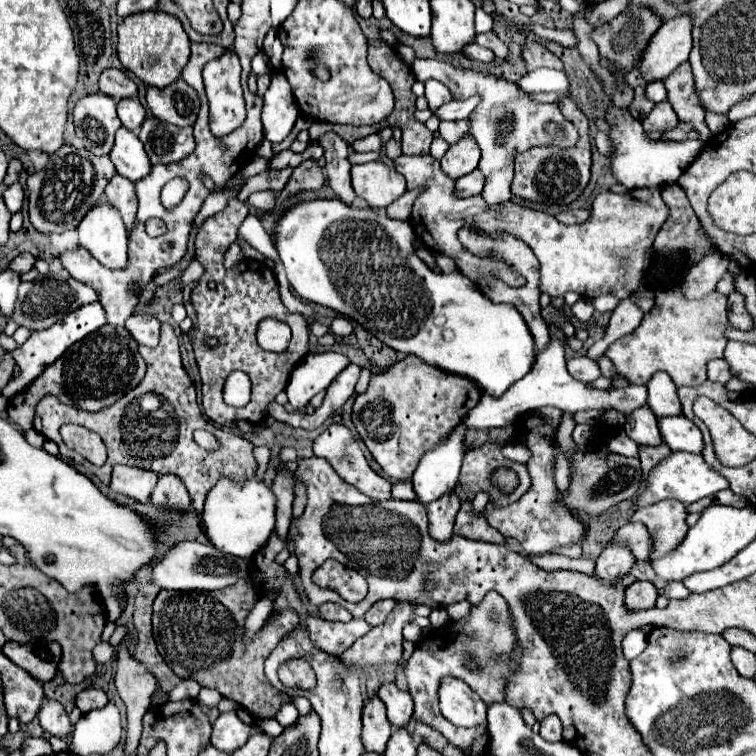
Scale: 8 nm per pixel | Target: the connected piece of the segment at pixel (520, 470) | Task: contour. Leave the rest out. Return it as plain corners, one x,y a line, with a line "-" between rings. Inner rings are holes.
485,443
483,447
465,453
463,467
461,467
461,483
463,483
463,487
471,489
473,493
479,493
479,491
489,493
493,503
507,505
507,503
517,501
529,489
531,479
529,479
529,473
527,473
523,463
515,463
511,459
505,459
501,455
501,447
499,445
-
501,467
507,467
507,469
517,473
517,479
519,479
517,495
503,493
503,491
499,491
499,487
495,487
491,475
497,469
501,469

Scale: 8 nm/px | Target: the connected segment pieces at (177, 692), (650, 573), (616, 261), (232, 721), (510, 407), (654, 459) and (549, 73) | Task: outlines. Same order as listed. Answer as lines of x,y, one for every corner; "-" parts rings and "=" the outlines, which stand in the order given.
185,679
185,681
181,681
175,689
173,689
173,695
169,693
169,699
171,701
179,701
179,699
191,699
191,701
195,701
197,699
197,695
199,695
199,683
195,683
195,681
191,681
191,679
=
635,559
635,567
631,567
629,575
633,575
635,581
649,581
649,583
653,583
659,595
665,595
665,587
669,585
667,579
661,579
661,577
653,571
653,567
651,567
649,561
639,561
639,559
=
401,155
393,163
395,169
407,179
407,191
421,185
427,187
425,193
415,199
409,217
417,239
433,251
451,257
457,269
473,283
491,275
509,287
521,287
525,279
513,273
503,261
475,257
463,249
457,239
457,231
463,227
471,227
481,233
509,233
527,243
541,263
541,291
551,297
563,297
567,291
575,291
587,299
595,299
603,293
613,293
619,299
625,299
639,289
647,249
651,249
657,231
669,217
667,205
661,199
661,189
631,189
623,195
609,191
599,193
585,223
563,225
553,215
517,205
513,201
499,203
499,207
487,207
481,195
459,199
453,193
455,179
443,175
439,161
431,155
=
235,711
229,713
221,713
217,717
217,721
213,723
213,733
211,733
211,743
225,751
225,753
233,753
235,749
239,749
241,745
245,745
245,741
251,735
251,727
245,725
=
551,339
549,347
541,351
535,359
535,367
519,379
519,383
513,383
503,397
491,399
491,395
483,395
481,401
467,411
467,417
463,419
463,425
467,429
493,429
493,427
507,427
513,425
517,417
521,417
525,411
535,411
539,407
551,405
567,413
577,413
583,409
617,409
623,415
629,415
633,409
645,405
647,401
647,387
643,385
629,385
627,389
613,389
613,391
599,391
599,389
589,389
585,383
575,381
565,367
565,351
561,341
=
661,443
661,447
639,447
639,461
641,461
641,469
643,469
645,477
651,471
651,467
657,465
669,453
671,453
671,449
665,443
=
535,69
535,71
527,73
525,77
521,77
517,81
517,85
521,91
527,91
527,93
535,93
535,91
567,93
567,91
571,91
567,77
563,77
561,71
555,71
555,69

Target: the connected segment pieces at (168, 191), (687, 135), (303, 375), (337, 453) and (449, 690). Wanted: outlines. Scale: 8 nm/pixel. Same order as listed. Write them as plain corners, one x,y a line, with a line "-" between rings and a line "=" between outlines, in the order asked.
171,179
171,181
163,187
163,191
161,191
161,203
163,203
167,209
173,207
173,205
177,205
177,203
183,199
187,187
189,187
189,185
187,185
185,179
=
679,121
679,125
673,131
667,131
662,139
681,143
681,141
689,141
689,139
695,139
695,137
697,137
697,133
693,131
693,127
689,123
=
335,351
307,355
291,373
285,389
293,409
305,407
313,395
329,387
329,383
349,365
347,357
=
329,425
329,427
315,439
315,443
313,443
313,453
315,453
315,457
323,457
323,459
331,461
335,473
337,473
343,481
355,485
361,493
369,495
371,499
391,499
391,483
389,483
385,477
377,475
377,473
369,467
363,451
361,451
361,447
359,447
359,443
353,439
351,431
349,431
345,425
=
443,679
443,683
439,685
439,705
443,717
449,719
453,725
475,727
487,723
485,703
461,679

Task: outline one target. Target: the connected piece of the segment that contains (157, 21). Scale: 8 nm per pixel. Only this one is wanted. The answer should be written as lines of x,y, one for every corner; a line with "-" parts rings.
143,11
139,15
129,15
117,27
119,45
117,55
125,69
135,73
145,85
167,87
173,83
189,59
189,37
181,27
181,21
165,11

